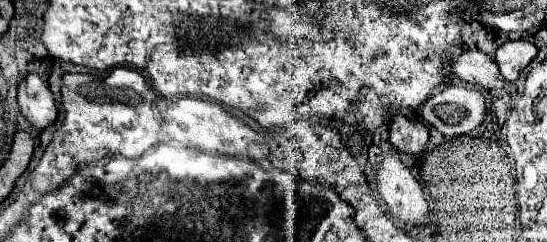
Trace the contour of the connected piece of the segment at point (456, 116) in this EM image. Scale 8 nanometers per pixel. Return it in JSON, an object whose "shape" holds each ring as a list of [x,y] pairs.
{"shape":[[[463,86],[445,88],[431,96],[421,108],[421,118],[445,136],[461,136],[475,130],[485,120],[485,114],[483,94]]]}

